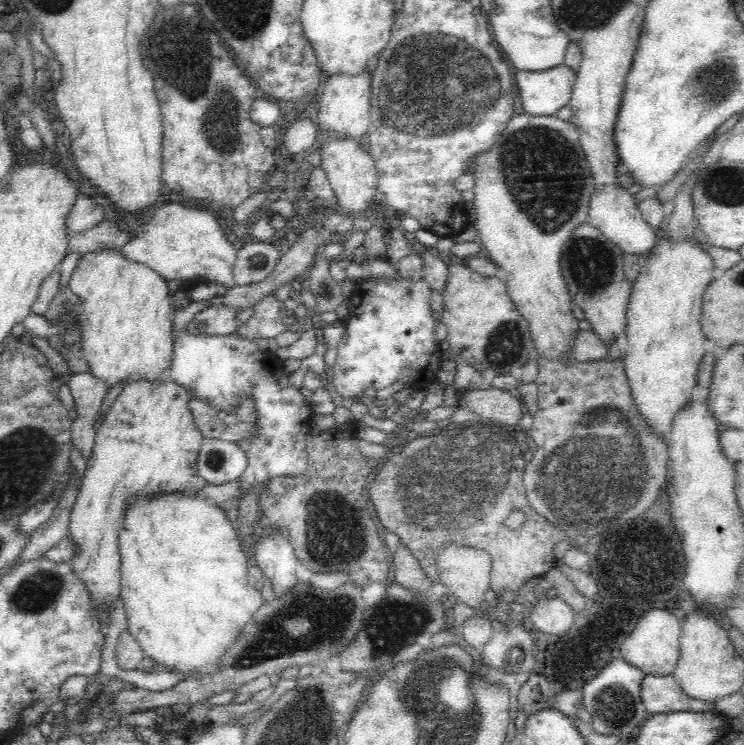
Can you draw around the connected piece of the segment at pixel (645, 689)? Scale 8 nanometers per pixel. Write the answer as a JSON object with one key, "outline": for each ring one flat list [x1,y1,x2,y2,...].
{"outline":[[672,674,646,675,641,684,641,697,645,709,652,715,672,710,686,710,688,712,706,712,716,710,716,700,706,702,688,696]]}

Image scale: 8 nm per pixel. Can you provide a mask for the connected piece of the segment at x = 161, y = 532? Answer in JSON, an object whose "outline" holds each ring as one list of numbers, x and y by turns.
{"outline":[[136,490,128,492,125,498,125,514,122,515,118,532,118,546,120,555,120,595,124,601,125,615,128,621,127,630,139,642,149,663,158,663,163,670,184,670,189,674,206,674,214,672,218,666,224,650,234,642,236,634,252,614,262,606,262,597,248,581,246,581,247,567,250,563,247,552,239,541,234,525,225,515,225,511,214,502,208,500,202,493,192,494,182,490,156,490,152,494,147,491]]}

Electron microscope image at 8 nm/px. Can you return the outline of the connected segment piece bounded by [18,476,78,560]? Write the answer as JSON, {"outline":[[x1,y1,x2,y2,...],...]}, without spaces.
{"outline":[[76,476,70,483,62,500,58,504,58,508,54,510,54,514,44,524,40,524,38,528,32,532,31,540,27,542,26,549,19,556,19,560,24,558,40,558,45,552,54,548,60,540,69,536,70,516,72,516,72,508,77,500,77,487,75,486]]}

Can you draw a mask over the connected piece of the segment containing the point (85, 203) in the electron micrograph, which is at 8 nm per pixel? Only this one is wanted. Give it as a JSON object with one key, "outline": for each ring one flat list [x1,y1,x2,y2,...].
{"outline":[[79,194,67,216,67,229,70,234,88,230,106,218,106,208,98,202,100,198]]}

